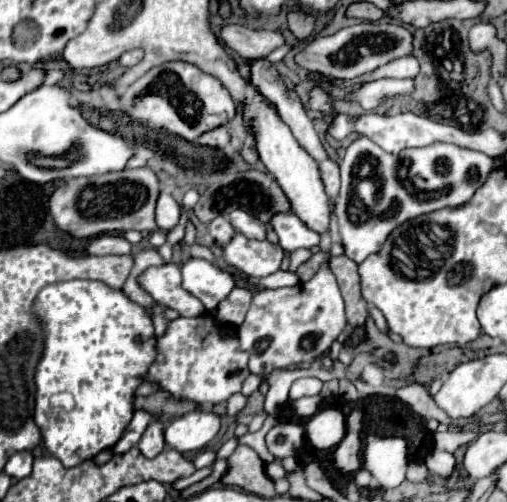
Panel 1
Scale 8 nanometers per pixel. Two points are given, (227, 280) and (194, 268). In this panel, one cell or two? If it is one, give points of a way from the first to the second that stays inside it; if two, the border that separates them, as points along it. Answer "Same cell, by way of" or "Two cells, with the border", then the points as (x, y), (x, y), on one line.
Same cell, by way of (211, 276)

